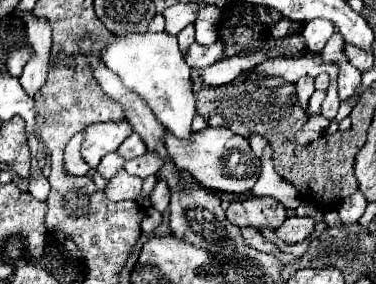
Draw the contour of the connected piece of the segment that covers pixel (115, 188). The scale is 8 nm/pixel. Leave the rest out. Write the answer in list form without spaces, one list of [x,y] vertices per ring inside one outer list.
[[[121,170],[113,180],[107,182],[105,194],[107,198],[119,202],[119,200],[135,200],[141,202],[143,194],[141,194],[141,184],[143,180],[137,176],[129,176],[125,170]]]

